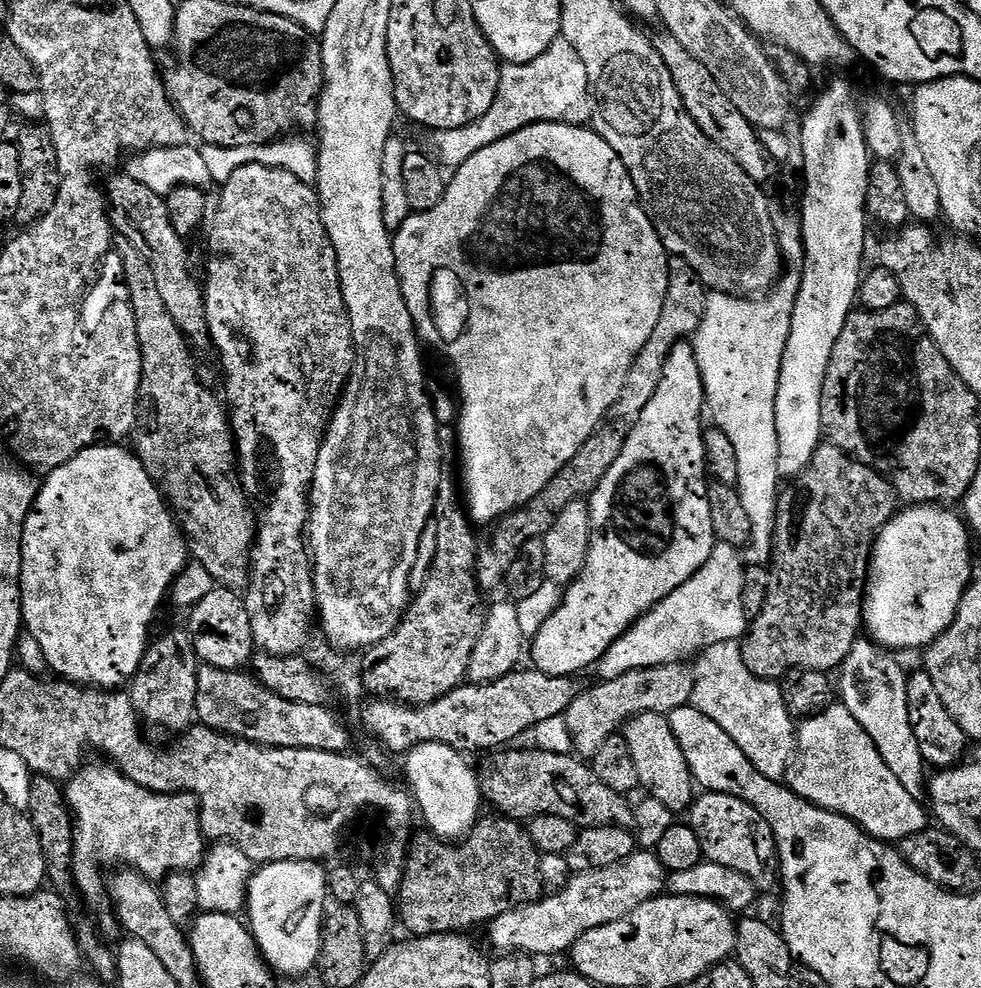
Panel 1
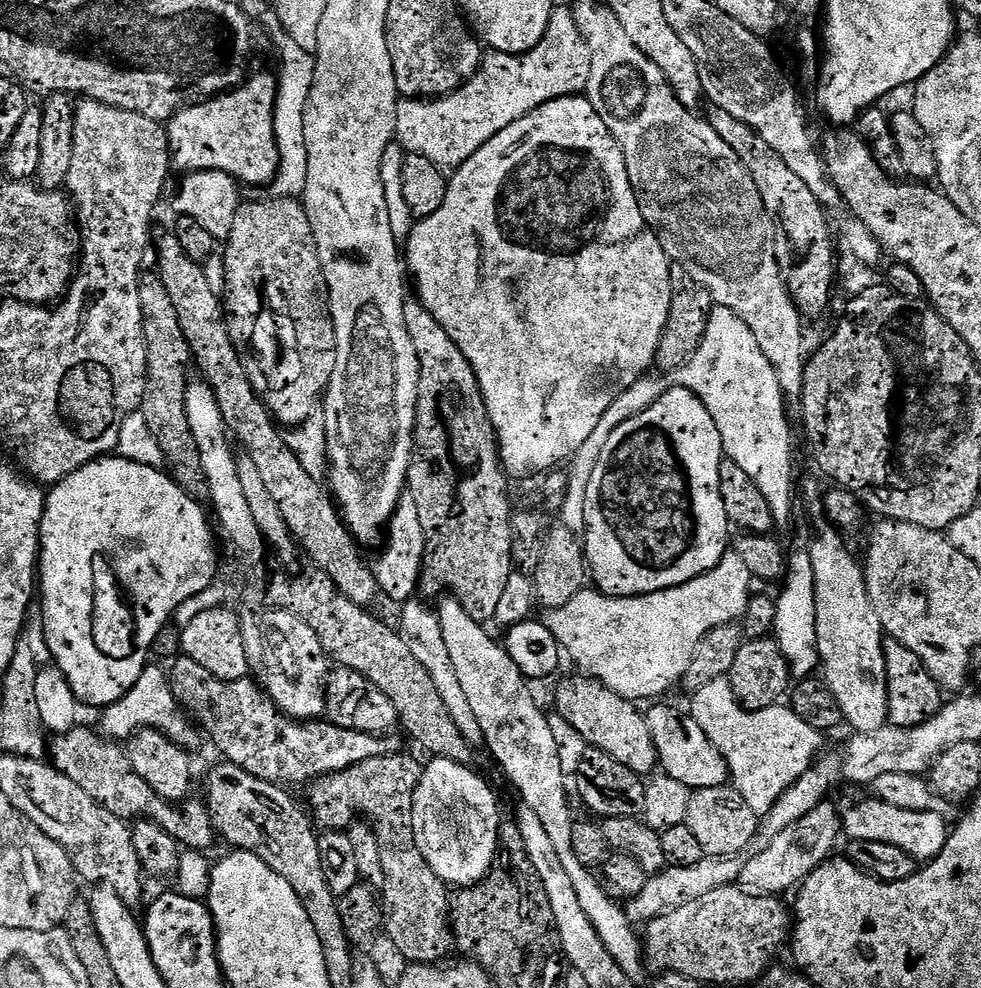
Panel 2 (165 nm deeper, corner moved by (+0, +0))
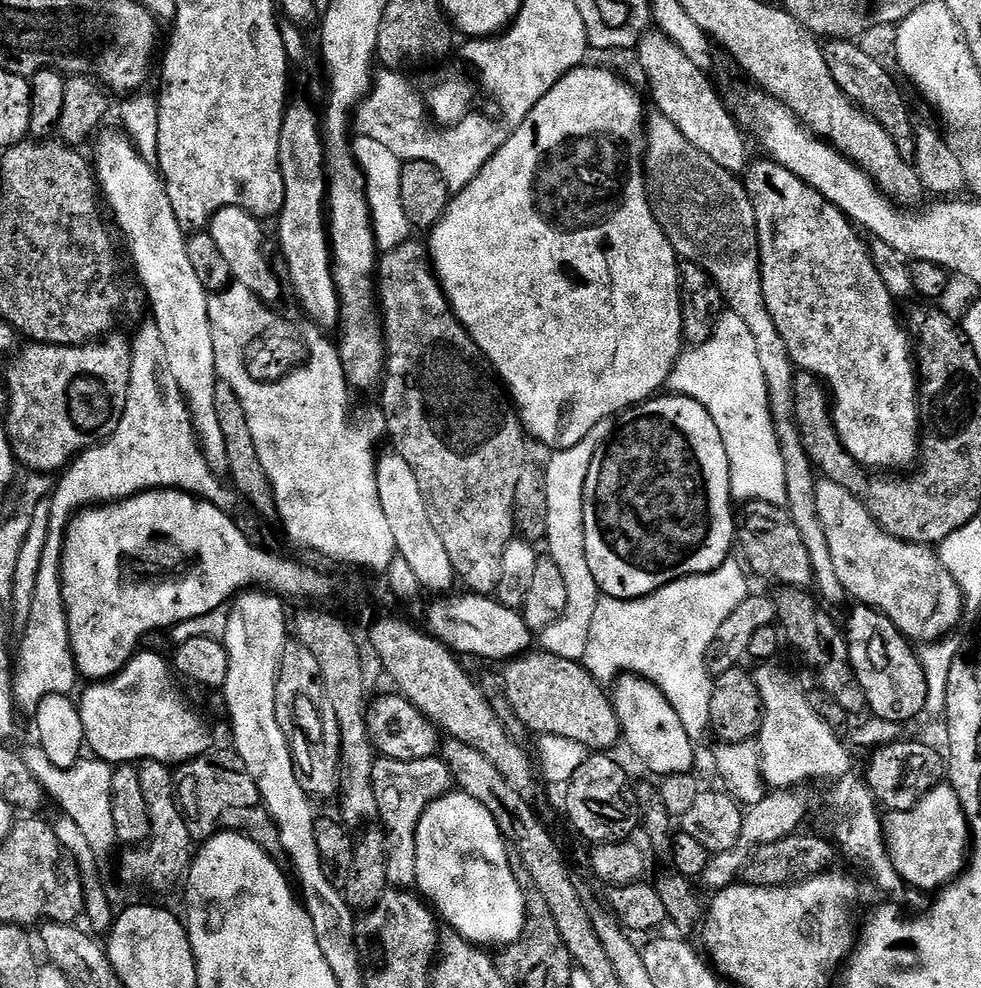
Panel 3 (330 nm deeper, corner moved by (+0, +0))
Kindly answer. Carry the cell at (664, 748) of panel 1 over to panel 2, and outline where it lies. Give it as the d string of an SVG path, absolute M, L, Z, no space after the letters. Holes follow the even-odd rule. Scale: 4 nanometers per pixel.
M579 679L566 681L556 692L556 708L568 719L569 726L585 740L585 745L610 754L610 758L622 762L622 766L634 770L641 778L655 773L658 757L645 713L639 712L633 701L614 694L614 690L597 680Z

